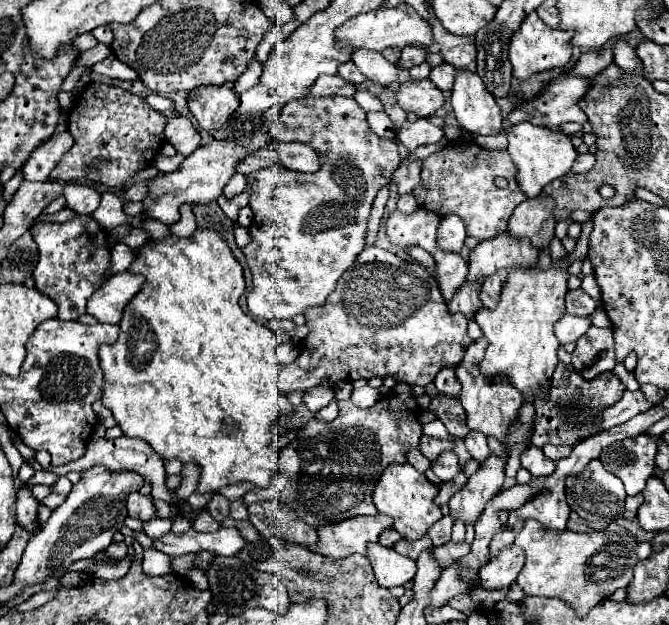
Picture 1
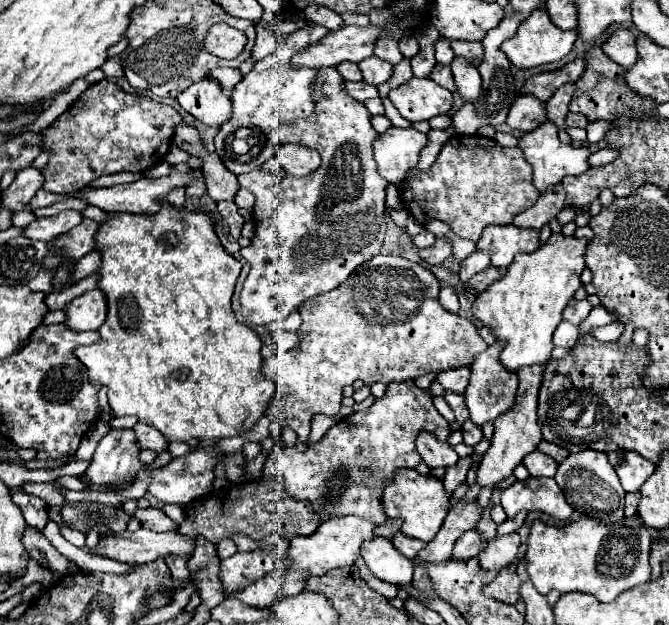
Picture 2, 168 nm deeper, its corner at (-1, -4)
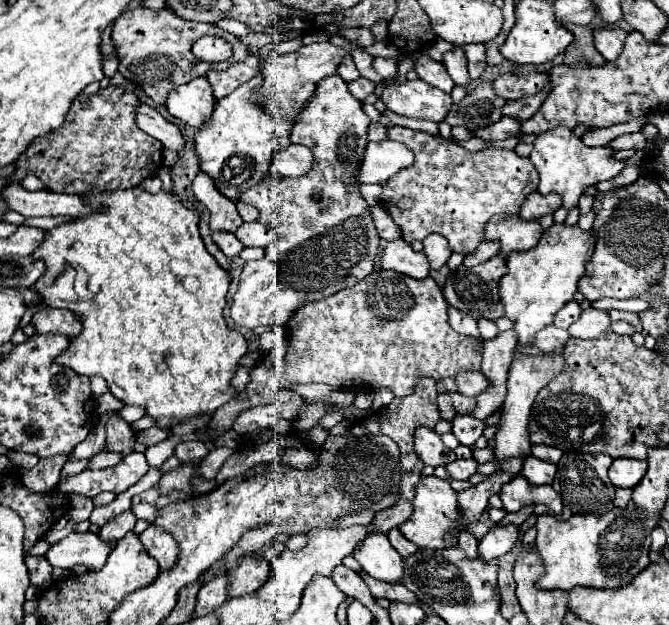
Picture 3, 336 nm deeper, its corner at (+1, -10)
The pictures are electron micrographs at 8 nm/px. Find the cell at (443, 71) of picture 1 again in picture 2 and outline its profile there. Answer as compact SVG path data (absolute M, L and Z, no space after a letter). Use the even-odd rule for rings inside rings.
M436 63L436 69L432 69L430 79L436 81L438 85L446 87L446 89L452 91L452 93L456 91L456 85L454 85L454 79L452 79L452 73L450 73L450 67L448 67L448 65L440 65L440 63Z

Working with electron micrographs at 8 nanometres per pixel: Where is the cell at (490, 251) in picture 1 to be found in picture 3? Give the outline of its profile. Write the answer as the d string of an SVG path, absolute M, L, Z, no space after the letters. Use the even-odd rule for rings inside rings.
M520 217L492 219L486 223L484 239L500 243L500 255L508 257L512 251L530 251L538 245L542 235L540 223L526 223Z

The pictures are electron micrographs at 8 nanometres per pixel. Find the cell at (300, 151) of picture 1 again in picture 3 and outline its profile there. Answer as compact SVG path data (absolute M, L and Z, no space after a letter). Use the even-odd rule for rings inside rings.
M290 145L282 151L276 151L268 169L268 176L302 177L314 165L314 155L304 145Z

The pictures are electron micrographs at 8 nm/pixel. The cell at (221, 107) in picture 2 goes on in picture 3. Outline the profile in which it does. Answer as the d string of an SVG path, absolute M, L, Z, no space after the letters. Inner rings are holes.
M198 77L170 91L166 109L172 117L180 119L182 123L202 127L210 121L214 113L214 103L216 99L212 95L210 83L206 81L206 77Z

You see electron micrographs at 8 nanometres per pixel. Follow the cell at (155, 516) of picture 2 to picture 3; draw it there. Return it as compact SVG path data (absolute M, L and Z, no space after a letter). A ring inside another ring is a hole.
M150 525L138 537L140 537L144 549L160 563L160 569L162 567L172 567L174 565L174 559L178 559L178 543L162 527Z

